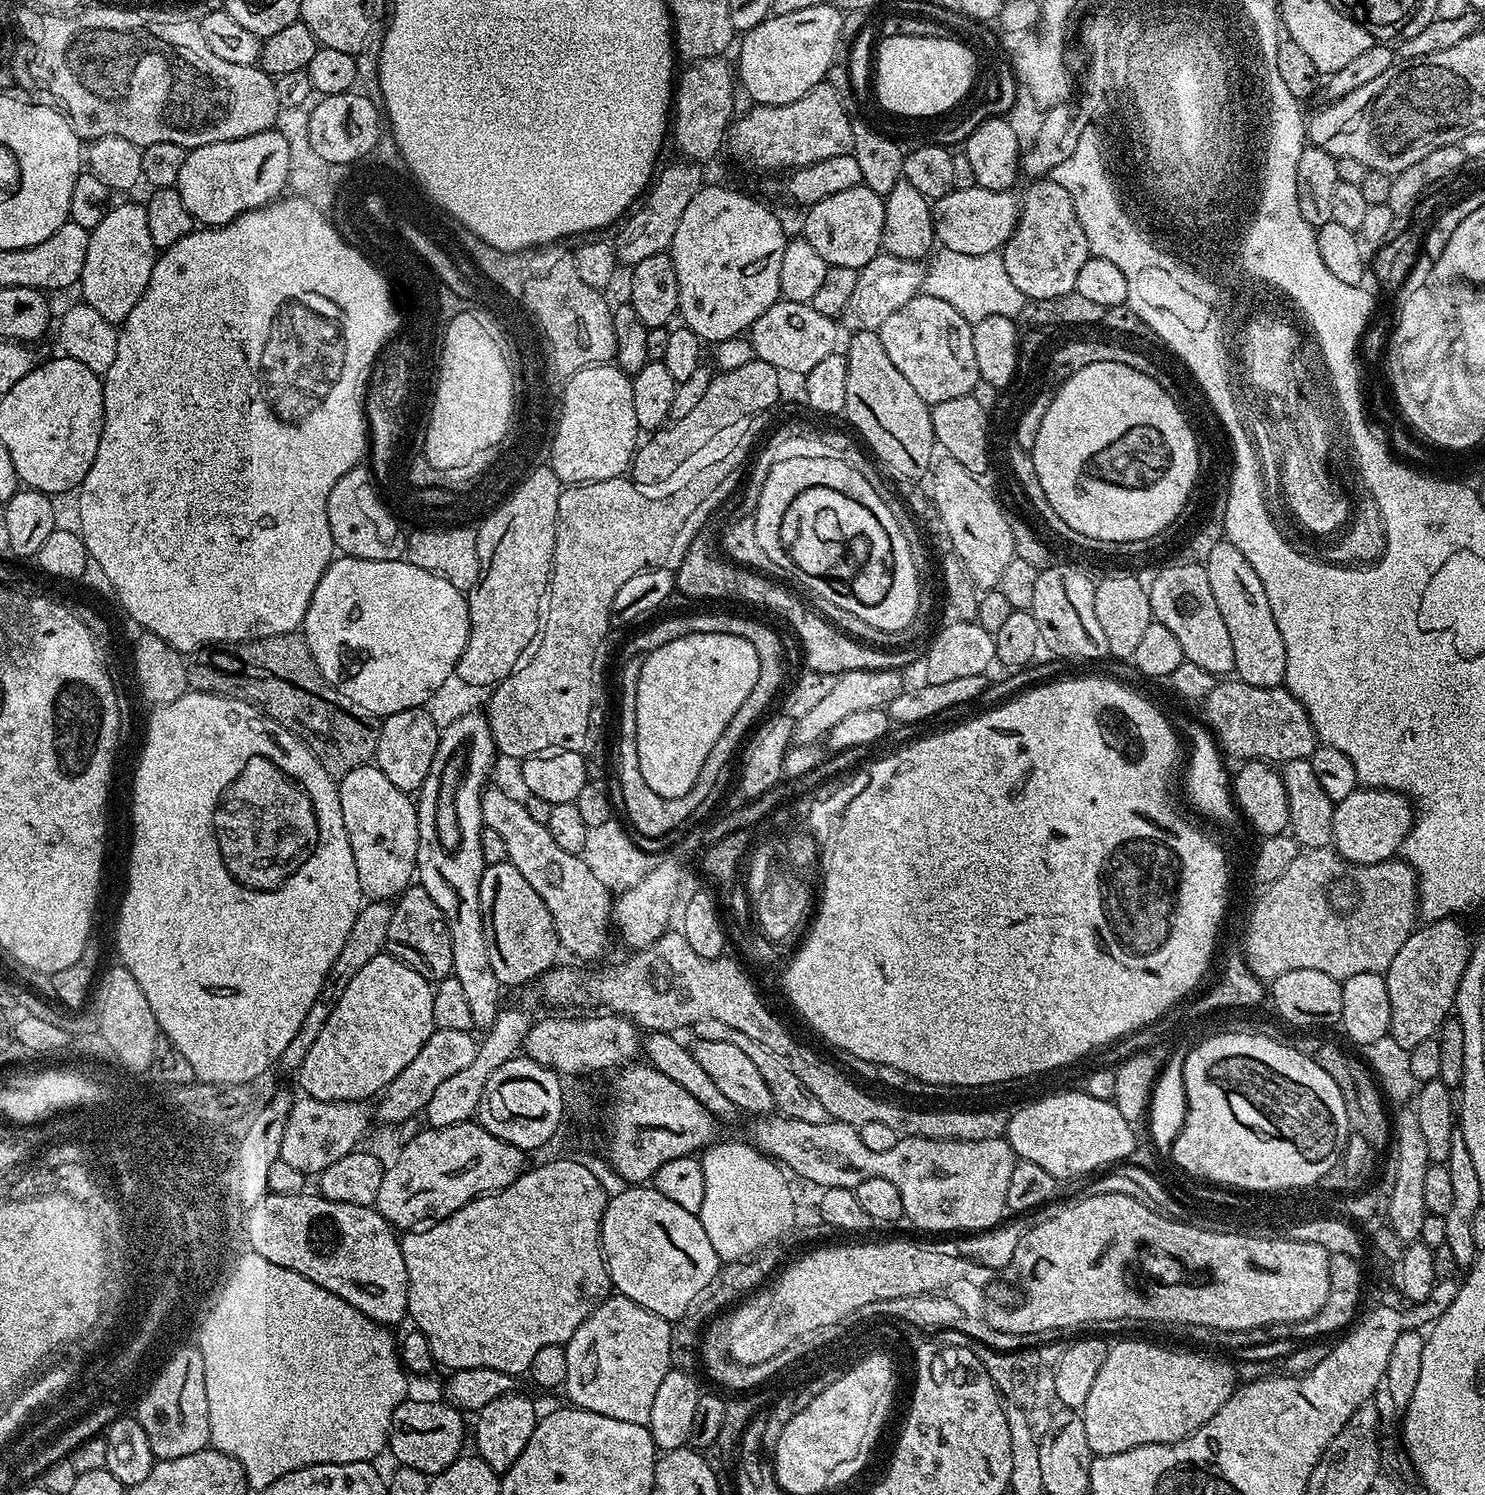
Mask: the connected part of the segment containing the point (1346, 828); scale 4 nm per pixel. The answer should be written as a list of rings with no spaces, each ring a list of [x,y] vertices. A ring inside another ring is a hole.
[[[1360,786],[1356,791],[1346,794],[1346,798],[1335,801],[1331,847],[1352,864],[1381,864],[1383,860],[1393,859],[1403,849],[1404,839],[1413,823],[1414,805],[1409,797],[1403,796],[1401,792],[1389,792],[1386,788]]]

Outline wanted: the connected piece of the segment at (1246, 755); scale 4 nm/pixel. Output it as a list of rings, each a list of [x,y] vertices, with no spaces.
[[[1224,678],[1216,683],[1214,690],[1206,694],[1202,701],[1203,719],[1218,741],[1219,747],[1229,756],[1237,756],[1237,761],[1247,762],[1263,758],[1268,762],[1283,762],[1286,760],[1307,760],[1312,751],[1318,747],[1316,731],[1298,698],[1290,694],[1288,689],[1255,688],[1239,678]]]

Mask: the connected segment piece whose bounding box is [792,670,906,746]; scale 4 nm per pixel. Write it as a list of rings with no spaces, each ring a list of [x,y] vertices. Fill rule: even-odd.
[[[854,670],[853,672],[844,672],[841,676],[837,676],[835,687],[828,691],[828,694],[810,706],[810,710],[806,714],[802,714],[794,720],[792,728],[793,745],[815,744],[823,741],[830,730],[834,730],[834,725],[841,720],[847,718],[849,714],[855,714],[857,710],[870,710],[871,708],[887,709],[888,703],[894,698],[898,698],[898,694],[905,691],[906,684],[899,671],[891,672],[890,670],[882,670],[881,672],[871,672],[870,670]]]

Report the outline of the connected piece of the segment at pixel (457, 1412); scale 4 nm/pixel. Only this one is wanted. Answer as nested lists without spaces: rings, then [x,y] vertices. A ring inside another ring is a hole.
[[[405,1398],[394,1410],[390,1430],[388,1431],[387,1451],[397,1465],[413,1468],[431,1478],[436,1476],[446,1466],[460,1459],[464,1448],[464,1419],[465,1413],[459,1408],[453,1408],[443,1399],[412,1400]]]

